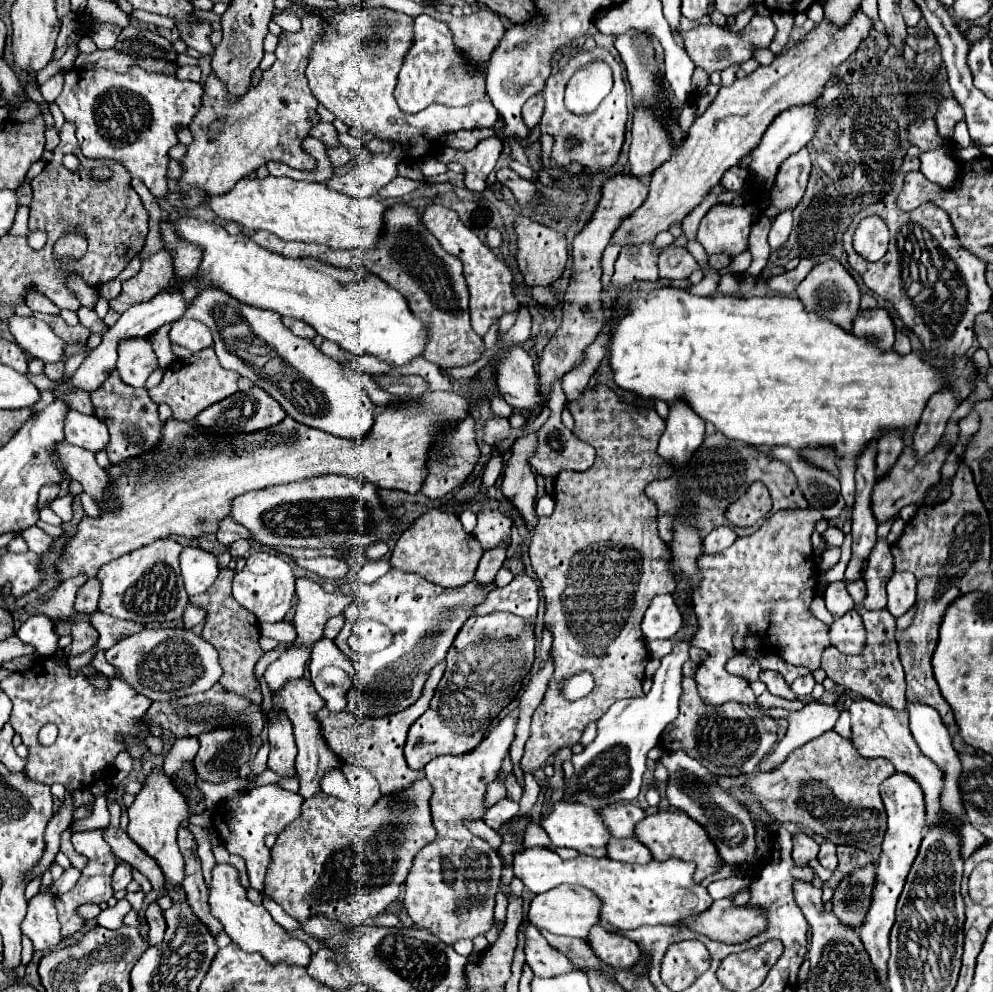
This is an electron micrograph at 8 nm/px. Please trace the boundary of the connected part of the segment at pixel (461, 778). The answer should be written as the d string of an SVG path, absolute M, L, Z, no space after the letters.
M520 706L514 708L476 748L458 756L436 756L426 764L426 778L434 794L430 798L436 840L416 854L412 870L404 882L404 906L412 922L430 930L444 944L484 934L494 922L494 894L500 886L502 860L482 838L474 836L464 818L486 814L486 786L496 780L502 760L514 740Z

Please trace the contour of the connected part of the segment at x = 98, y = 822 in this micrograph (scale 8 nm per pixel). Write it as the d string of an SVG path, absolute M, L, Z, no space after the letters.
M105 792L95 799L95 811L91 816L87 818L79 819L74 824L71 825L72 831L85 831L103 828L110 823L110 813L107 808L107 798Z

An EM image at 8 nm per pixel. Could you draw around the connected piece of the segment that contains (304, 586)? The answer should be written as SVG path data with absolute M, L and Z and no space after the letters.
M308 576L296 580L296 598L294 626L298 636L292 640L290 648L312 648L324 636L328 618L344 614L344 608L352 602L350 596L324 592L322 586Z

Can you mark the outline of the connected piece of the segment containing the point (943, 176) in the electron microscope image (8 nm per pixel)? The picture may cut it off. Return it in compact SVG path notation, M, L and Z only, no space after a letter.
M940 144L938 148L920 154L920 172L934 184L952 188L958 176L958 164L952 160L952 146L950 144Z

